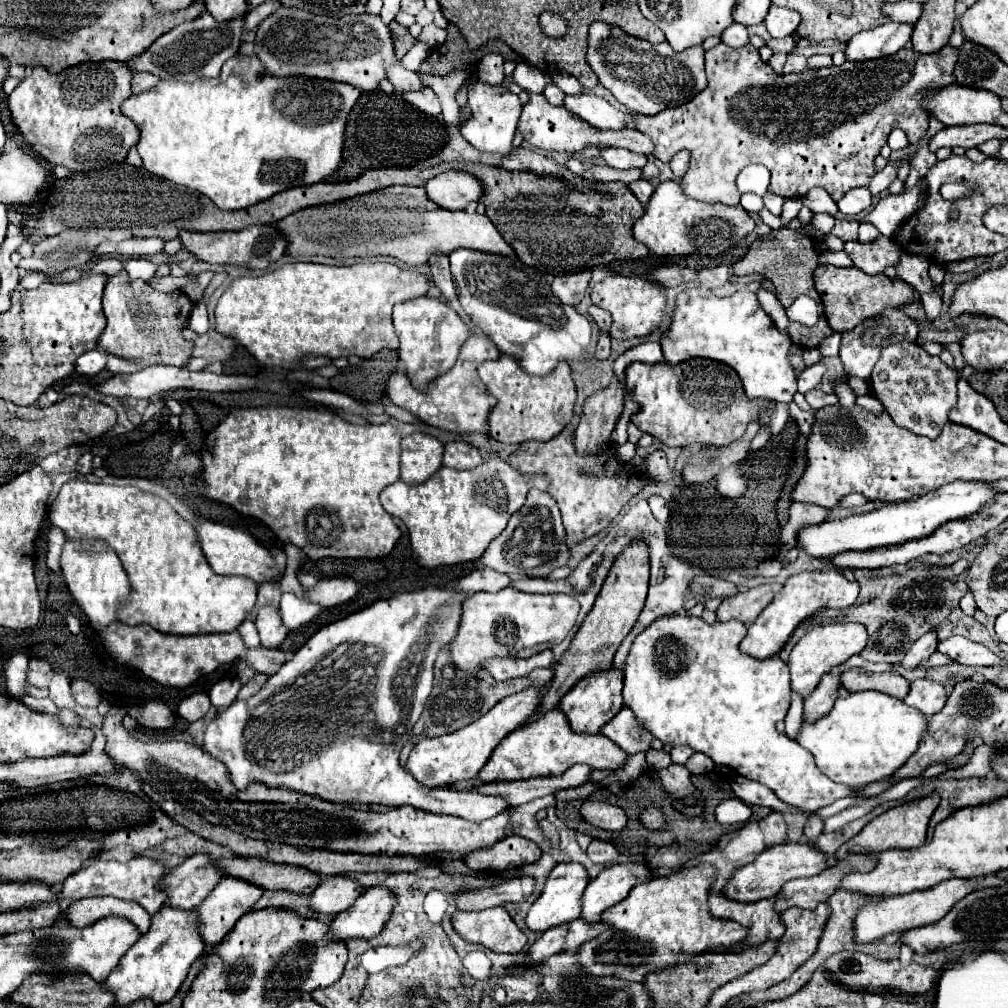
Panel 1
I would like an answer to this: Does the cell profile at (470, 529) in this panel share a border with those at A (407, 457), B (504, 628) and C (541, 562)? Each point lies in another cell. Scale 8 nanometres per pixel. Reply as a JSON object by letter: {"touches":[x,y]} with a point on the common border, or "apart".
{"A":{"touches":[423,481]},"B":"apart","C":{"touches":[509,519]}}

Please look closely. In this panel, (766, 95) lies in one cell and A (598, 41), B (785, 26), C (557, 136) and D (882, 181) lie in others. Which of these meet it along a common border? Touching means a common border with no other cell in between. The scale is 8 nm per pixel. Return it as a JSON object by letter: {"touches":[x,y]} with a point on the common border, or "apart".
{"A":{"touches":[687,101]},"B":"apart","C":{"touches":[648,137]},"D":{"touches":[870,178]}}

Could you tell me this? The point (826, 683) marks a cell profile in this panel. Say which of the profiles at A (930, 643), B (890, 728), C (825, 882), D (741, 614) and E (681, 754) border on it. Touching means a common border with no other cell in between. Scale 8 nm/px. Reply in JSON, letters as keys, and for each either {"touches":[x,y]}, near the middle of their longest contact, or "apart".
{"A":"apart","B":{"touches":[823,715]},"C":"apart","D":"apart","E":"apart"}

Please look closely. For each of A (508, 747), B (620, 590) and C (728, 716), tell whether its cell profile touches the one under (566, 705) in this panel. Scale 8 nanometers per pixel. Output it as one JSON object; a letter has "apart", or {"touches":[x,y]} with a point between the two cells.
{"A":{"touches":[571,727]},"B":{"touches":[579,679]},"C":{"touches":[623,687]}}

